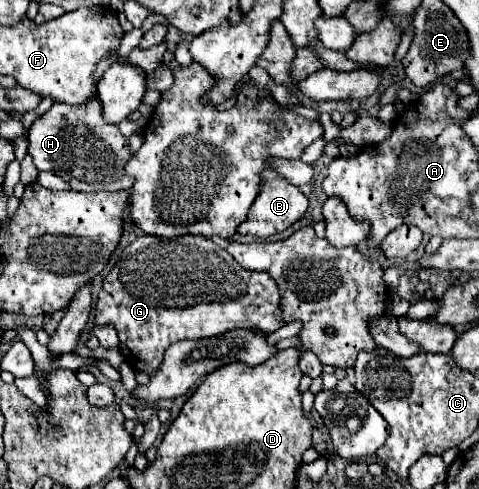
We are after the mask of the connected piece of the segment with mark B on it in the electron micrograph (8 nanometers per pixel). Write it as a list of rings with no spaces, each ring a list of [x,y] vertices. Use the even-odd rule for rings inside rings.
[[[267,169],[265,171],[265,185],[261,187],[261,195],[255,199],[253,207],[249,209],[247,219],[241,223],[241,227],[237,229],[239,235],[251,235],[251,237],[259,237],[259,239],[267,239],[275,233],[283,233],[287,227],[291,227],[295,221],[299,221],[305,211],[307,211],[307,197],[301,193],[299,187],[291,185],[287,179],[283,179],[281,175],[277,175],[275,171]]]

